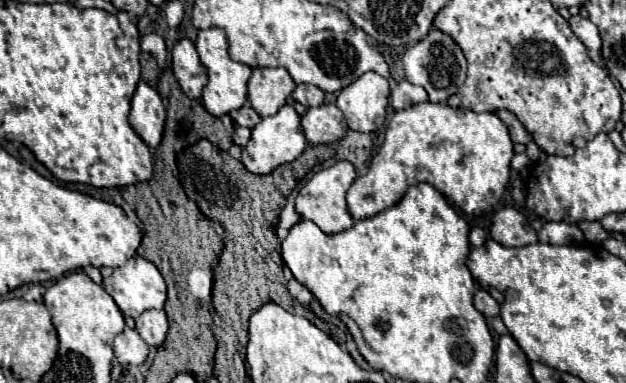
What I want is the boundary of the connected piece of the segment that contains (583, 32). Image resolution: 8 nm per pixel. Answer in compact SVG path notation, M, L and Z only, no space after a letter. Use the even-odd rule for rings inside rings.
M571 16L569 20L569 26L571 30L575 32L575 36L587 46L589 50L589 56L597 62L597 64L603 64L601 62L601 38L599 38L599 30L587 20L587 18L581 18L581 16Z

